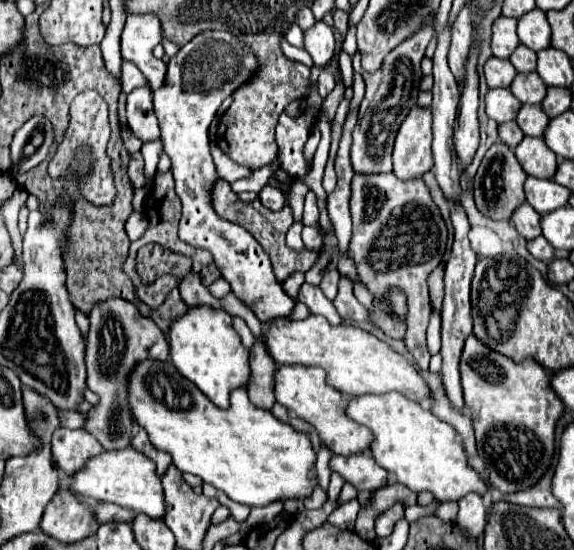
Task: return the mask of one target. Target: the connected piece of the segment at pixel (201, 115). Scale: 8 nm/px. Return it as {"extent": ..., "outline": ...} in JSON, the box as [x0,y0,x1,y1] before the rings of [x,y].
{"extent":[154,30,294,324],"outline":[[[208,30],[204,36],[192,38],[178,50],[168,62],[166,82],[154,92],[154,112],[160,122],[160,138],[164,150],[172,160],[172,174],[176,182],[176,194],[182,202],[180,238],[196,248],[206,248],[214,256],[214,264],[220,268],[224,280],[232,286],[232,292],[250,310],[268,324],[274,318],[288,316],[294,308],[294,300],[282,290],[282,284],[274,278],[270,258],[262,246],[244,228],[221,220],[212,208],[212,186],[218,180],[210,156],[208,126],[214,120],[220,104],[250,80],[258,70],[256,54],[242,44],[232,32]]]}

